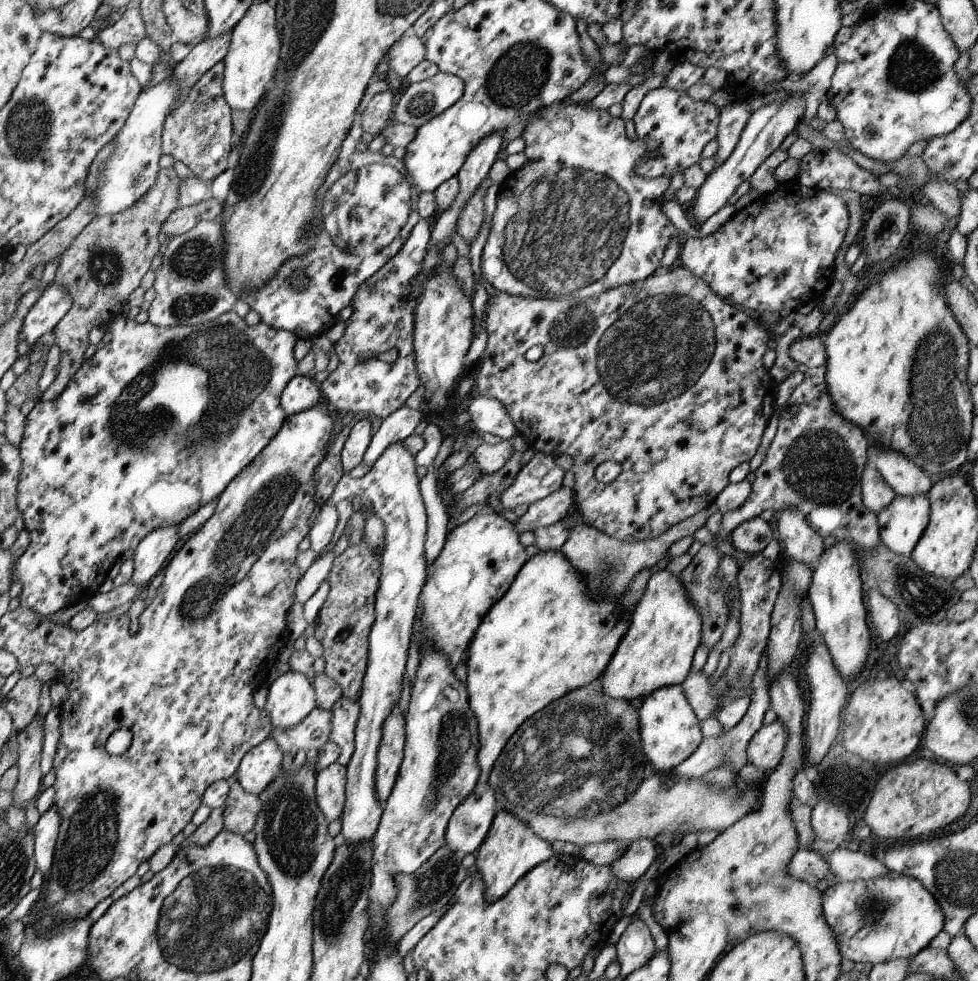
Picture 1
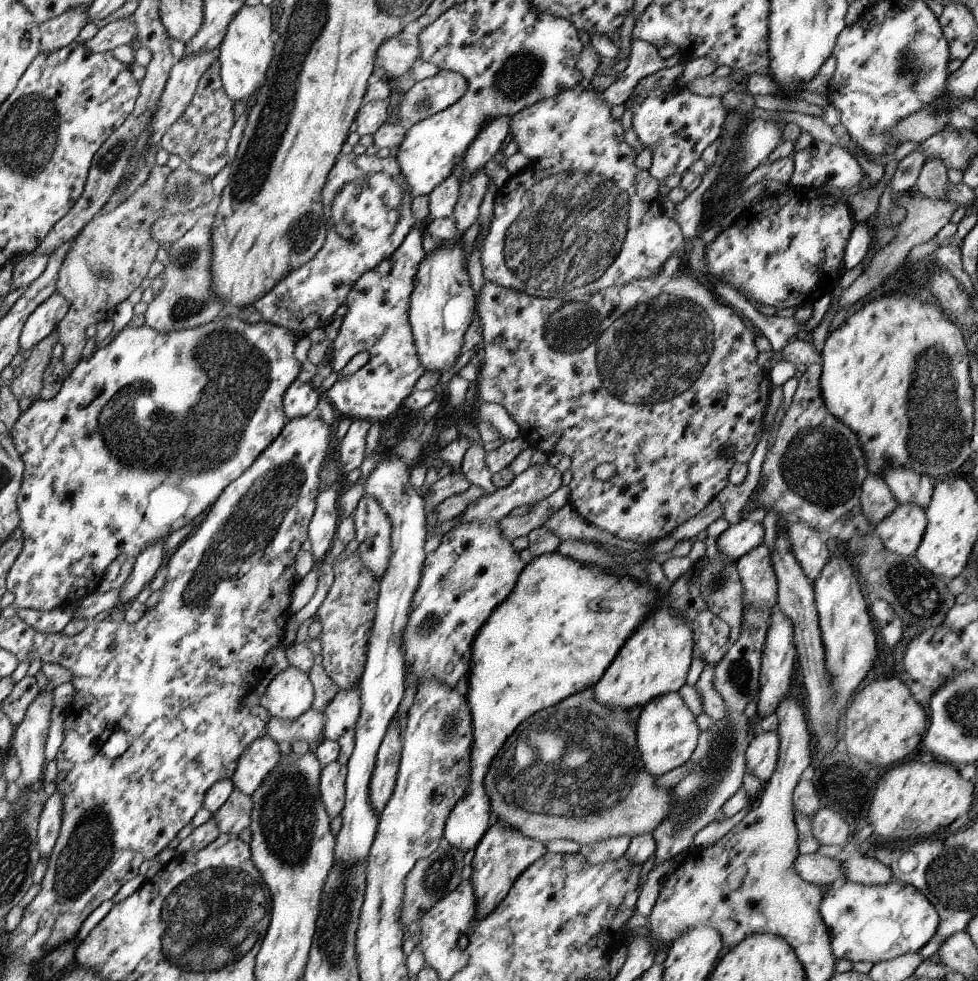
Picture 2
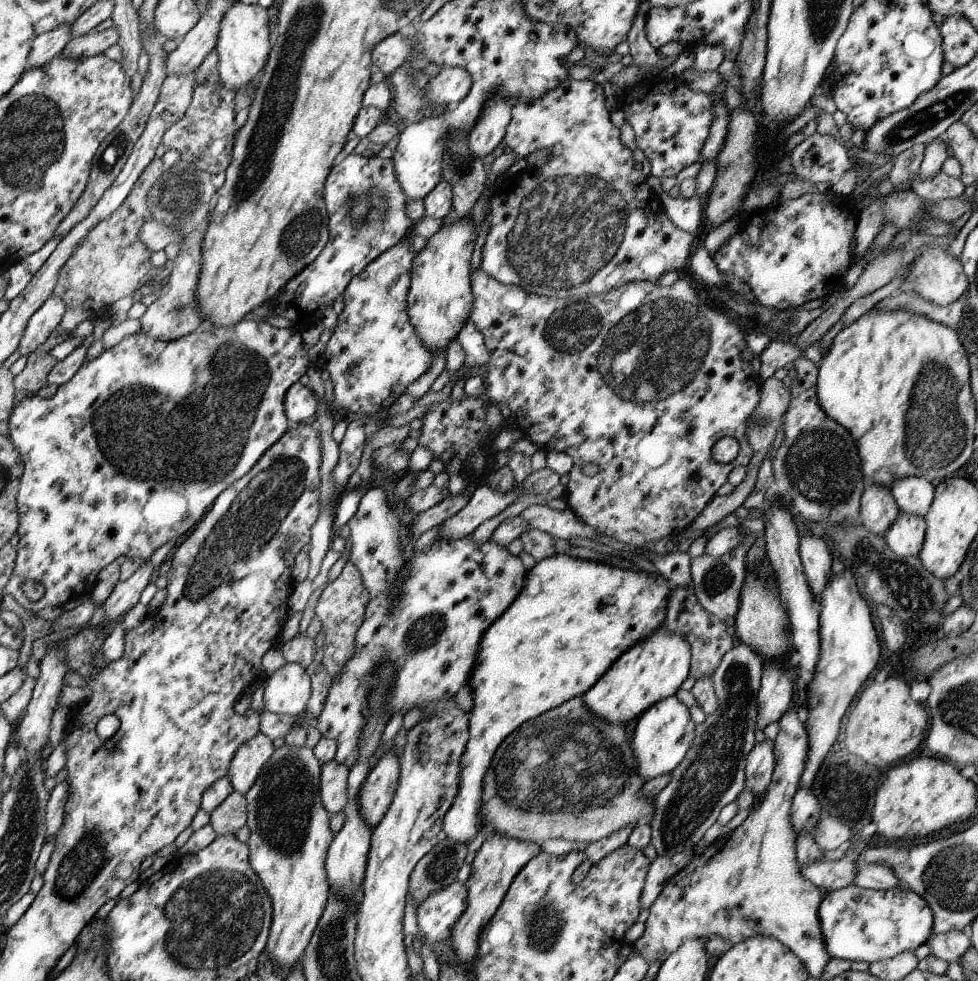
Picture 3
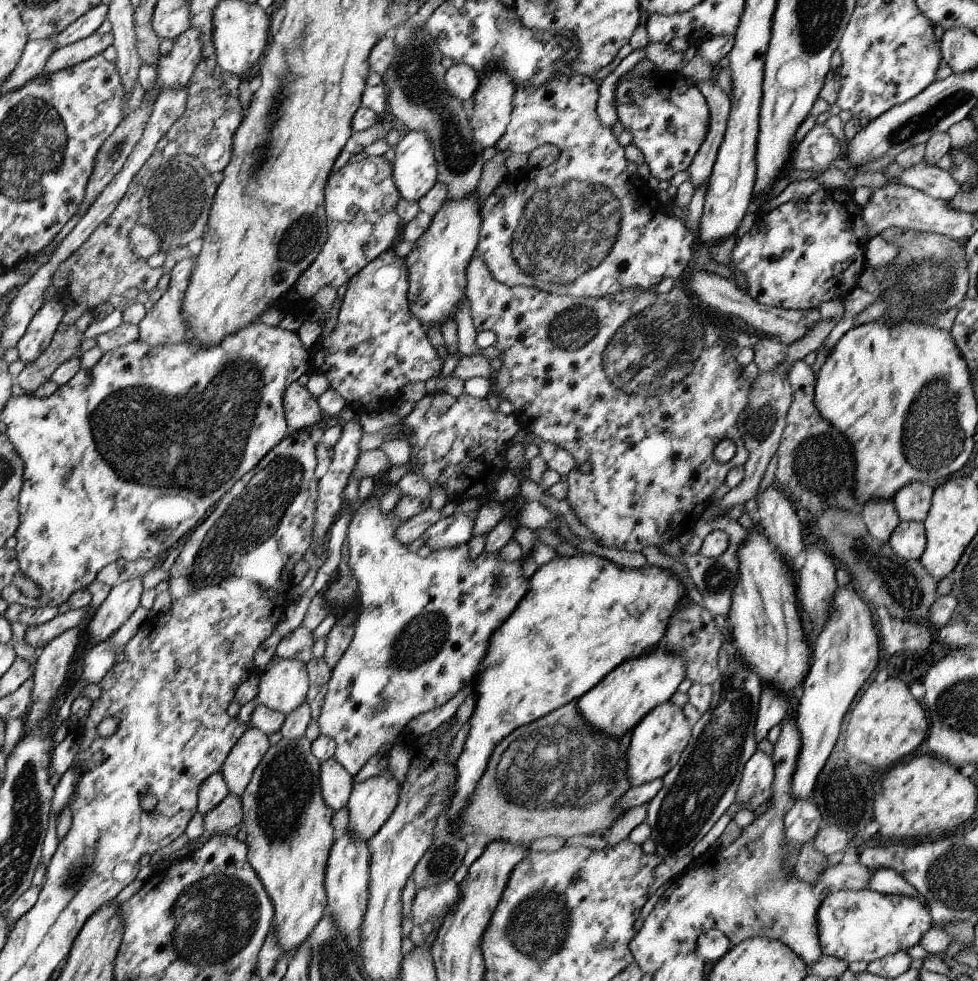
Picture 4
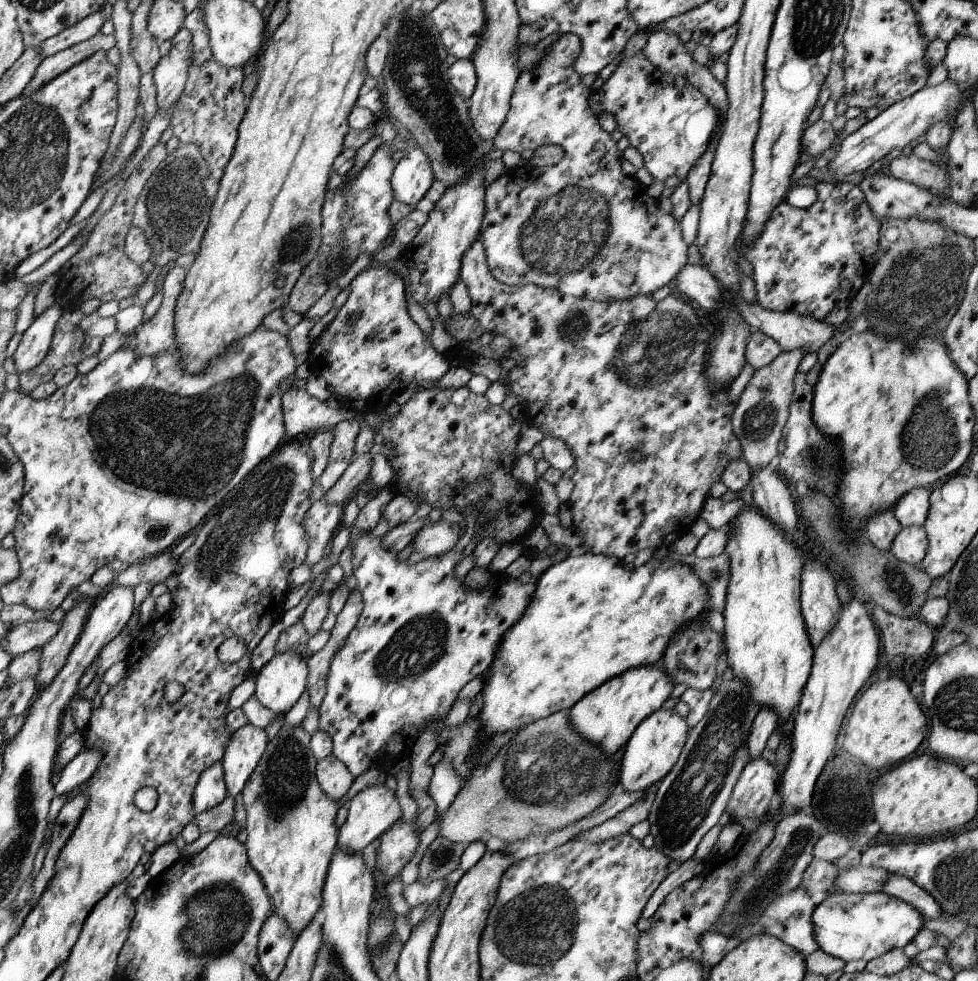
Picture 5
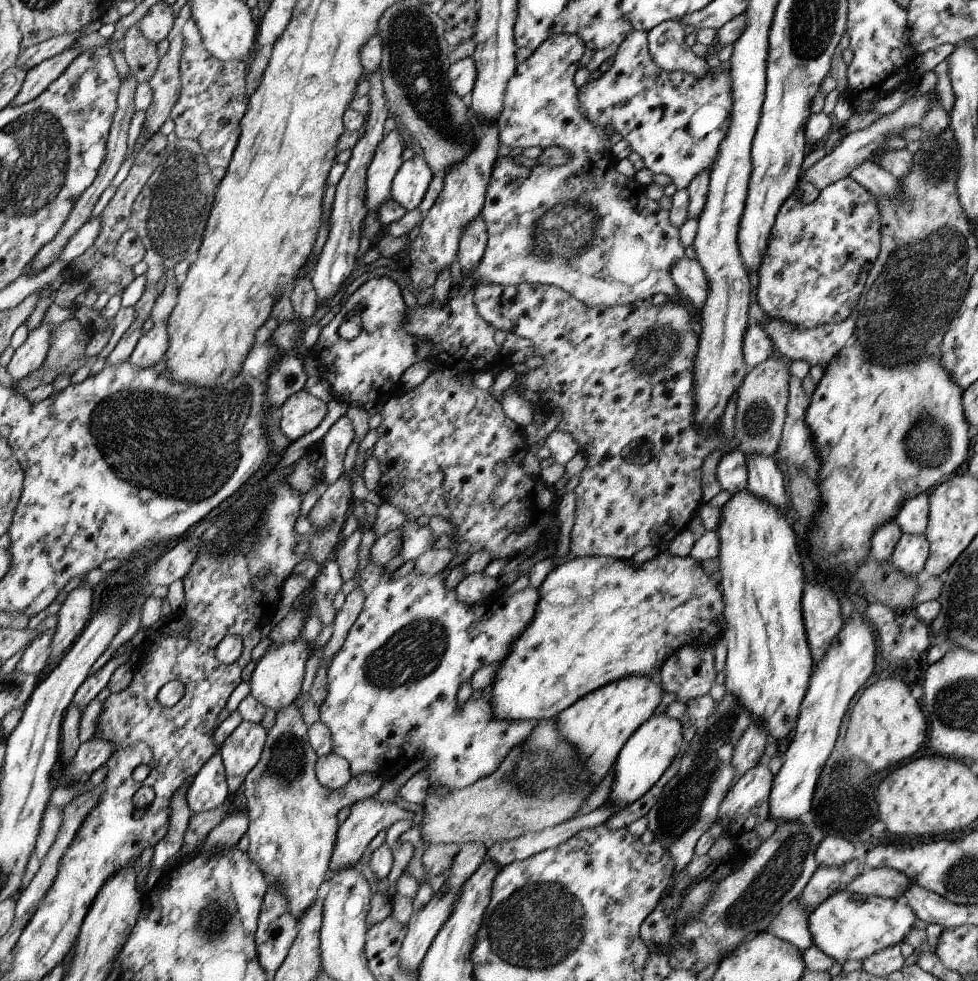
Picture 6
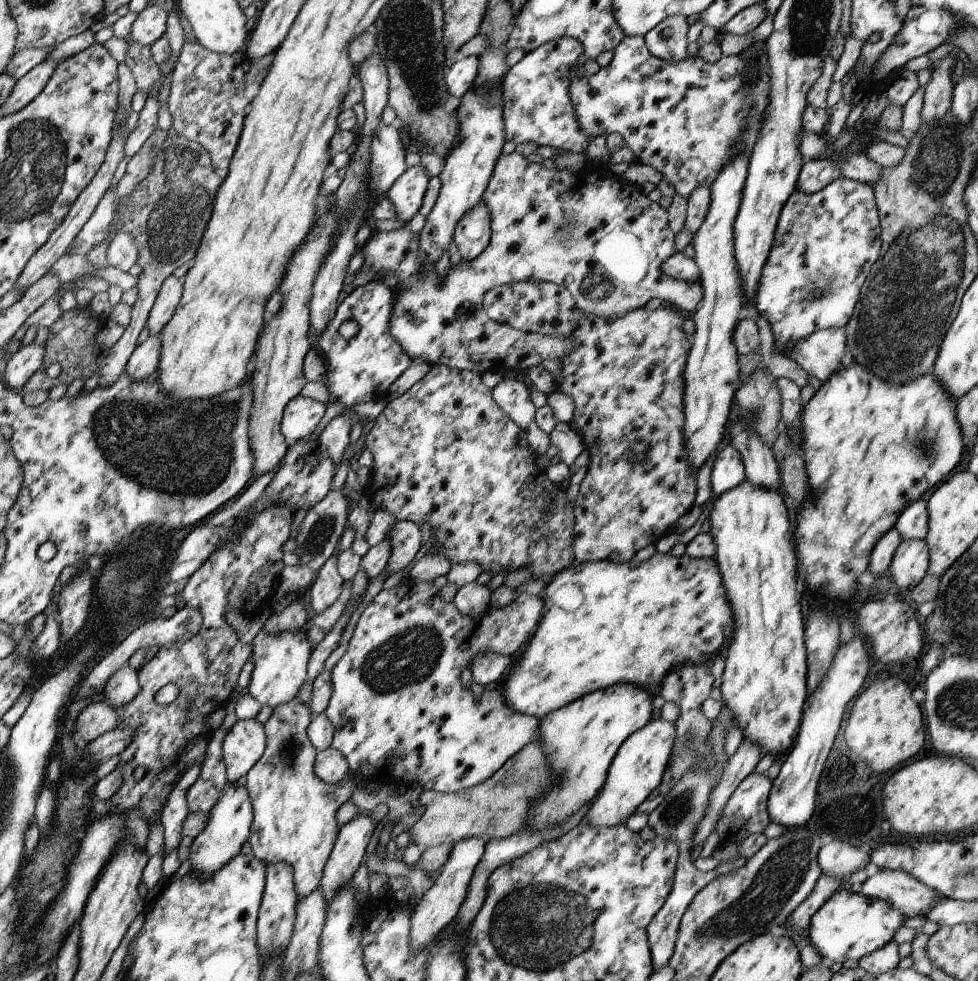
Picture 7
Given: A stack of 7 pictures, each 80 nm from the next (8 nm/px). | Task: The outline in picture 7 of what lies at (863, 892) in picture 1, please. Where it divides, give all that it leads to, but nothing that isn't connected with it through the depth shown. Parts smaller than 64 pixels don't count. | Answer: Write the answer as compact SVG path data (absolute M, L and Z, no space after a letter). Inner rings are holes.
M843 886L829 898L812 917L808 938L810 944L829 964L846 960L860 960L893 940L894 933L907 919L889 903L868 898Z

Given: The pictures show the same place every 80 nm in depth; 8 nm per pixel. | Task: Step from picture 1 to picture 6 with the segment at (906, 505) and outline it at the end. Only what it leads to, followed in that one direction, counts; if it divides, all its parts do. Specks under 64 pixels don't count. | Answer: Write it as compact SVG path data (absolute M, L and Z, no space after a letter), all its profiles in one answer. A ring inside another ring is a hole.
M903 534L897 542L890 562L900 573L917 578L928 557L929 542L925 535Z

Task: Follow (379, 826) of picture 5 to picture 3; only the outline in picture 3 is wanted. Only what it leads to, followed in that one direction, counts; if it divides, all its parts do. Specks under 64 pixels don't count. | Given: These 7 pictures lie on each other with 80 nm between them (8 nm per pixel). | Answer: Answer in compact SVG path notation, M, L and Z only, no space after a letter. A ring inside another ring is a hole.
M389 751L372 769L360 792L360 810L372 830L393 804L398 784L398 758Z

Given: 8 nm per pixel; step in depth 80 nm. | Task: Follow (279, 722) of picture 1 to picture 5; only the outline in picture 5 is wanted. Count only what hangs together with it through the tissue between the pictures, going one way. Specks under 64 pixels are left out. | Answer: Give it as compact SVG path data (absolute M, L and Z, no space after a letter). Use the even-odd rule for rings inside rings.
M294 652L276 653L256 672L254 697L276 715L286 715L303 696L308 677L306 656Z

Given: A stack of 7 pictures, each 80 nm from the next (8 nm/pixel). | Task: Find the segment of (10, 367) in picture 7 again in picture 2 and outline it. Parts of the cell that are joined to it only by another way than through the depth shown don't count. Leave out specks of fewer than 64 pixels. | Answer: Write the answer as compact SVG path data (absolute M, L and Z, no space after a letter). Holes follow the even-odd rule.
M55 292L26 319L19 336L19 348L24 355L44 341L64 320L70 303L65 295Z

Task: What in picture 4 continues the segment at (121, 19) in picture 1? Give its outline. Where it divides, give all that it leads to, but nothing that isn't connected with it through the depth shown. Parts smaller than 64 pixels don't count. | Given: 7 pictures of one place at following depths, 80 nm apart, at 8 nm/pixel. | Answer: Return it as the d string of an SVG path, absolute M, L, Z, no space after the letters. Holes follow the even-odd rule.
M94 32L94 34L90 34L83 40L78 40L73 44L68 44L68 46L58 48L50 56L50 60L46 62L43 72L44 74L58 72L58 70L75 66L94 56L102 55L105 50L113 46L114 40L112 32L108 32L108 34Z

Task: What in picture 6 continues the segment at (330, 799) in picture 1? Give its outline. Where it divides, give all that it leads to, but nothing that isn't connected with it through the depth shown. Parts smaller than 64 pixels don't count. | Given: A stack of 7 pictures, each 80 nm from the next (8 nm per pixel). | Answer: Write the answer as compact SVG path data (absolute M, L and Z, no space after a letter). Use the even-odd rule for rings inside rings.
M334 752L317 757L317 778L332 790L342 788L352 777L348 760Z

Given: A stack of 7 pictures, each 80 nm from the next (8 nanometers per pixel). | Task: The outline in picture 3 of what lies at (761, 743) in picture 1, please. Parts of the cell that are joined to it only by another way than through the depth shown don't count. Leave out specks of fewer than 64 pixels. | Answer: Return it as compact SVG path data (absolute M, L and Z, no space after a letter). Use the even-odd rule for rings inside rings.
M766 739L755 747L747 756L745 766L745 789L755 798L761 799L770 784L775 767L773 741Z

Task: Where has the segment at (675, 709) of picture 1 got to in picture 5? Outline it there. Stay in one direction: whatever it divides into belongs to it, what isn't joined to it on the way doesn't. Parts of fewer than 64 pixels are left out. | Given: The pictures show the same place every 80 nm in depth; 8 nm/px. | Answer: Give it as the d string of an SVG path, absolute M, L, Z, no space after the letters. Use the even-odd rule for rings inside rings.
M662 708L648 716L630 736L624 748L620 764L619 789L625 792L643 792L654 784L659 784L678 761L688 740L690 726L673 709Z

